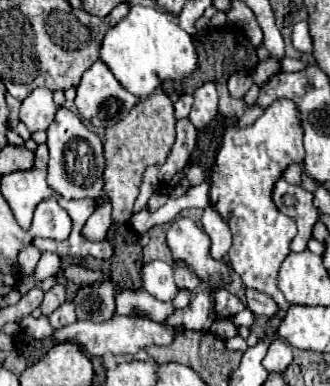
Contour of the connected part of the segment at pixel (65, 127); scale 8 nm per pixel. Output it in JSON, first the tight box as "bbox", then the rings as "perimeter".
{"bbox":[48,108,108,204],"perimeter":[[[58,108],[54,122],[50,124],[48,132],[48,186],[68,200],[92,198],[96,204],[106,204],[108,196],[104,192],[104,156],[102,156],[102,142],[100,138],[90,132],[82,120],[70,112],[68,108]]]}

